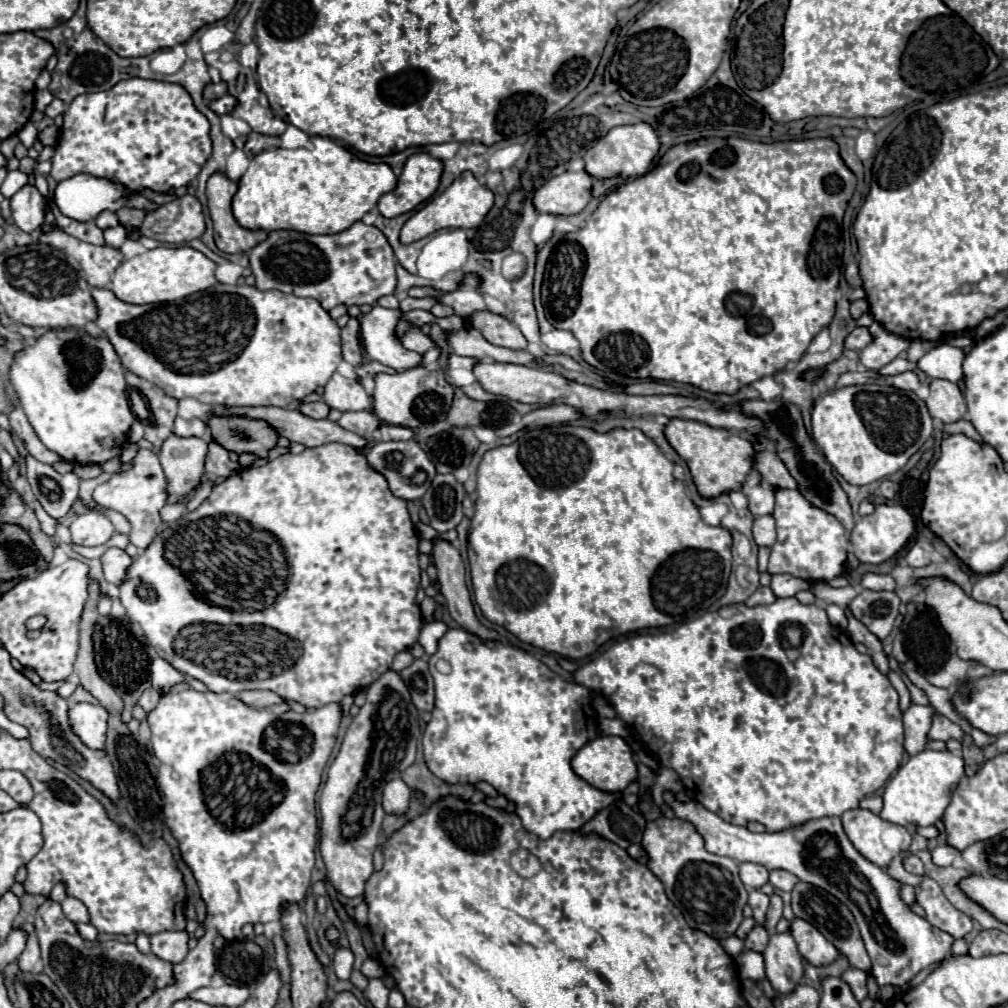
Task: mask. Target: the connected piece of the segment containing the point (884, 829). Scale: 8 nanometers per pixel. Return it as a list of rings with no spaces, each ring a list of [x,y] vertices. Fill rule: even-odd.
[[[848,810],[842,814],[842,824],[854,848],[882,870],[888,868],[894,856],[906,852],[912,842],[912,834],[904,826],[886,822],[870,810]]]

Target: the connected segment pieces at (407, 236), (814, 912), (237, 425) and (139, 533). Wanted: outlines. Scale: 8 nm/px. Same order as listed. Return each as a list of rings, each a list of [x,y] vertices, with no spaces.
[[[462,172],[442,194],[434,196],[430,202],[426,202],[424,208],[414,212],[414,216],[404,224],[400,232],[400,242],[402,244],[412,244],[420,238],[430,236],[432,232],[444,230],[444,228],[478,228],[488,210],[494,204],[494,194],[482,186],[472,172]]]
[[[798,882],[798,884],[792,888],[792,910],[794,910],[796,918],[802,918],[802,920],[810,922],[814,928],[818,928],[820,934],[822,934],[828,942],[832,942],[832,944],[838,948],[838,952],[840,952],[842,956],[848,958],[850,966],[854,966],[854,968],[866,972],[866,976],[868,976],[868,996],[870,996],[872,1000],[878,1000],[878,998],[880,998],[880,986],[876,984],[874,976],[870,974],[872,962],[870,962],[870,956],[868,956],[868,952],[866,952],[866,948],[864,948],[864,942],[862,942],[862,938],[860,938],[860,932],[858,932],[858,926],[856,926],[856,920],[854,920],[852,912],[850,912],[840,900],[836,900],[830,892],[826,892],[826,890],[822,890],[822,888],[816,888],[816,886],[812,886],[812,884],[806,884],[806,882]]]
[[[206,416],[212,432],[212,440],[224,446],[228,452],[236,454],[256,454],[266,458],[272,448],[276,448],[278,434],[268,428],[264,420],[248,420],[246,416]]]
[[[138,448],[136,456],[130,460],[130,468],[126,472],[114,474],[108,482],[96,486],[92,498],[96,504],[100,504],[104,508],[124,514],[132,526],[132,530],[128,534],[130,542],[140,550],[146,548],[154,540],[154,536],[162,524],[160,508],[166,504],[166,480],[164,480],[156,452],[148,450],[148,448]]]

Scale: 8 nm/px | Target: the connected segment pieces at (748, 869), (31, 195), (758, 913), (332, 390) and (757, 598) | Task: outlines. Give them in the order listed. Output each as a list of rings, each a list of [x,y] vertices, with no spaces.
[[[744,862],[740,864],[740,880],[746,888],[762,888],[768,882],[768,870],[760,864]]]
[[[26,184],[10,198],[10,210],[14,224],[24,232],[34,232],[44,222],[44,198],[36,186]]]
[[[752,890],[752,892],[750,892],[748,904],[750,904],[752,912],[754,912],[754,920],[756,920],[760,926],[764,926],[766,910],[768,910],[768,902],[770,902],[770,898],[768,898],[766,894],[762,894],[760,890]]]
[[[334,374],[326,388],[324,388],[324,402],[330,408],[338,408],[340,412],[346,410],[368,410],[370,408],[370,396],[364,390],[364,386],[354,378],[344,378],[342,374]]]
[[[760,586],[744,604],[746,606],[756,606],[756,604],[772,604],[776,600],[776,596],[774,596],[774,592],[770,590],[770,588],[766,588],[766,586]]]

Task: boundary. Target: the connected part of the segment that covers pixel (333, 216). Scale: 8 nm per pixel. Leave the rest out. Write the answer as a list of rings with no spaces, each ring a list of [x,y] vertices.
[[[314,136],[308,148],[272,148],[256,154],[238,182],[232,212],[250,230],[296,230],[304,234],[338,234],[370,212],[380,196],[396,188],[396,174],[384,162],[372,164],[336,144]]]

